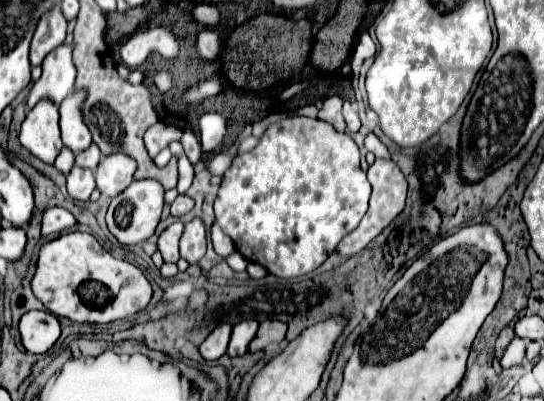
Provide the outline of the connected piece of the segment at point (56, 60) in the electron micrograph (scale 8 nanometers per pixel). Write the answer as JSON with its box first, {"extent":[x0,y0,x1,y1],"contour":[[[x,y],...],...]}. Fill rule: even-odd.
{"extent":[28,43,76,109],"contour":[[[62,43],[44,57],[42,77],[32,85],[28,95],[28,109],[32,109],[44,97],[60,105],[60,101],[72,93],[76,81],[76,65],[72,61],[72,49],[74,43]]]}

